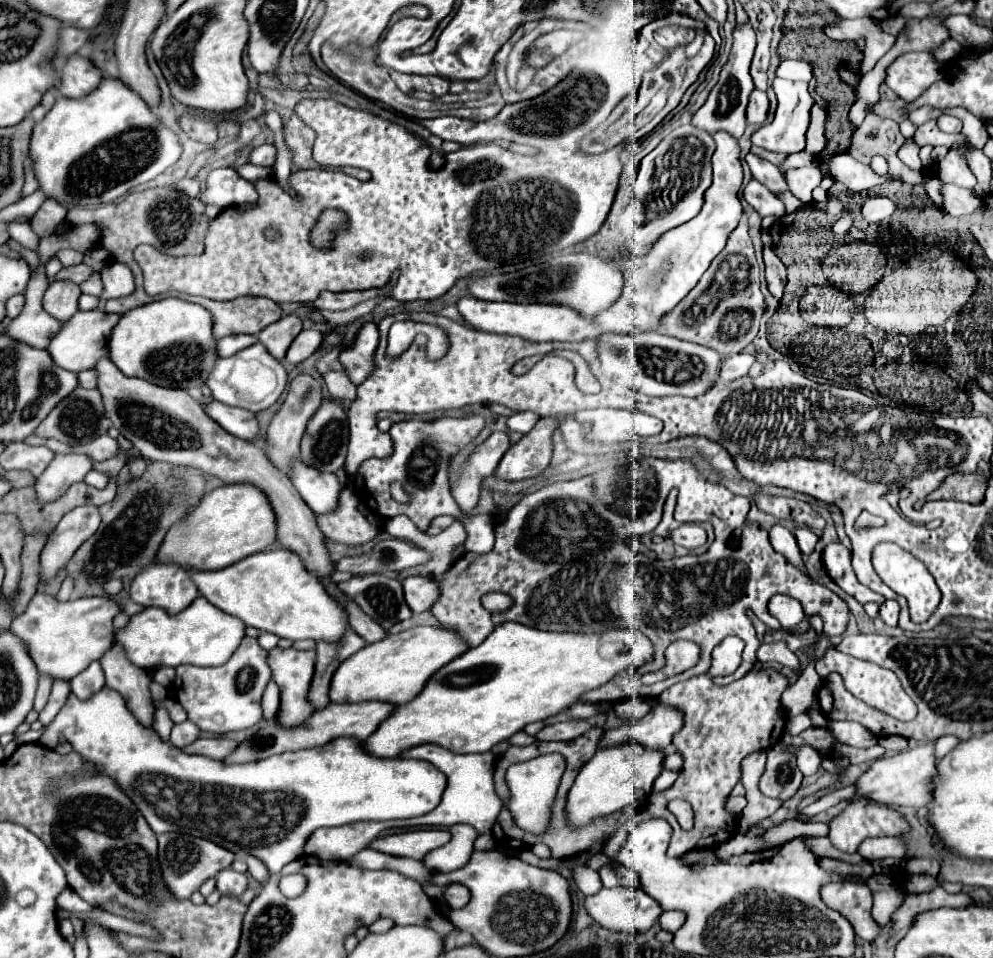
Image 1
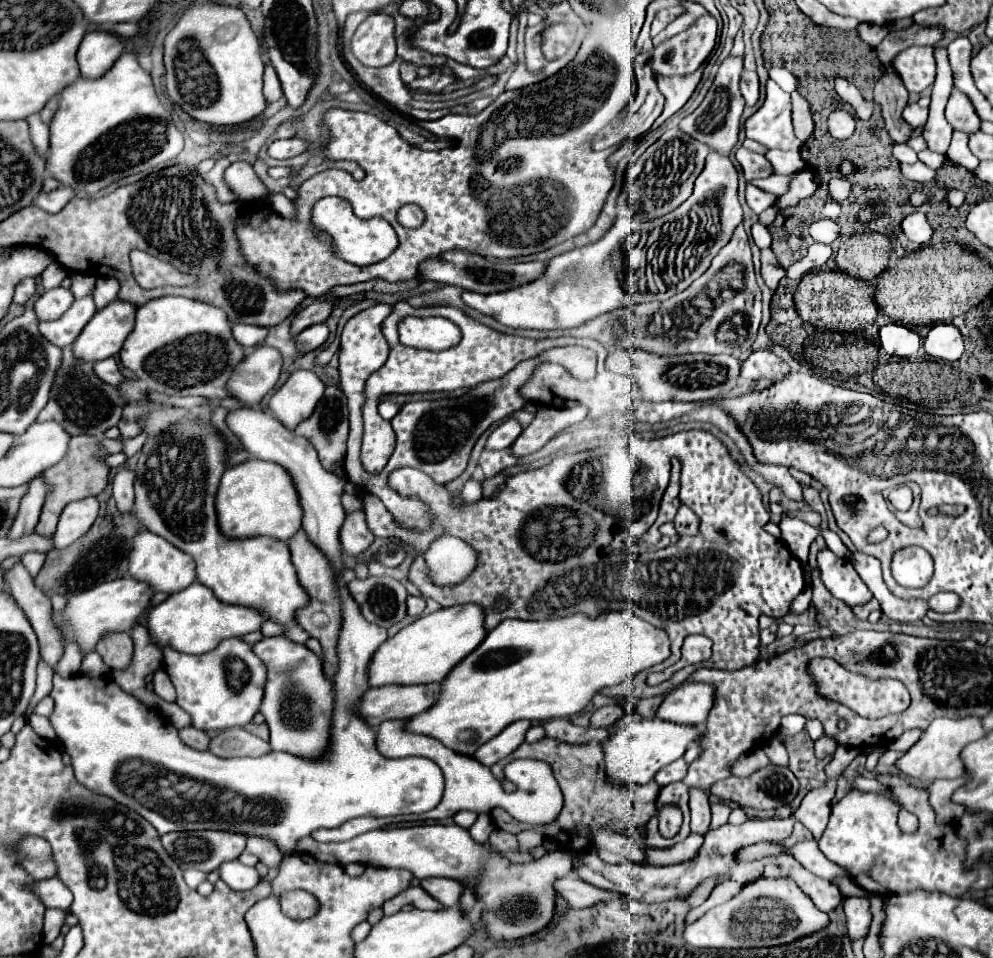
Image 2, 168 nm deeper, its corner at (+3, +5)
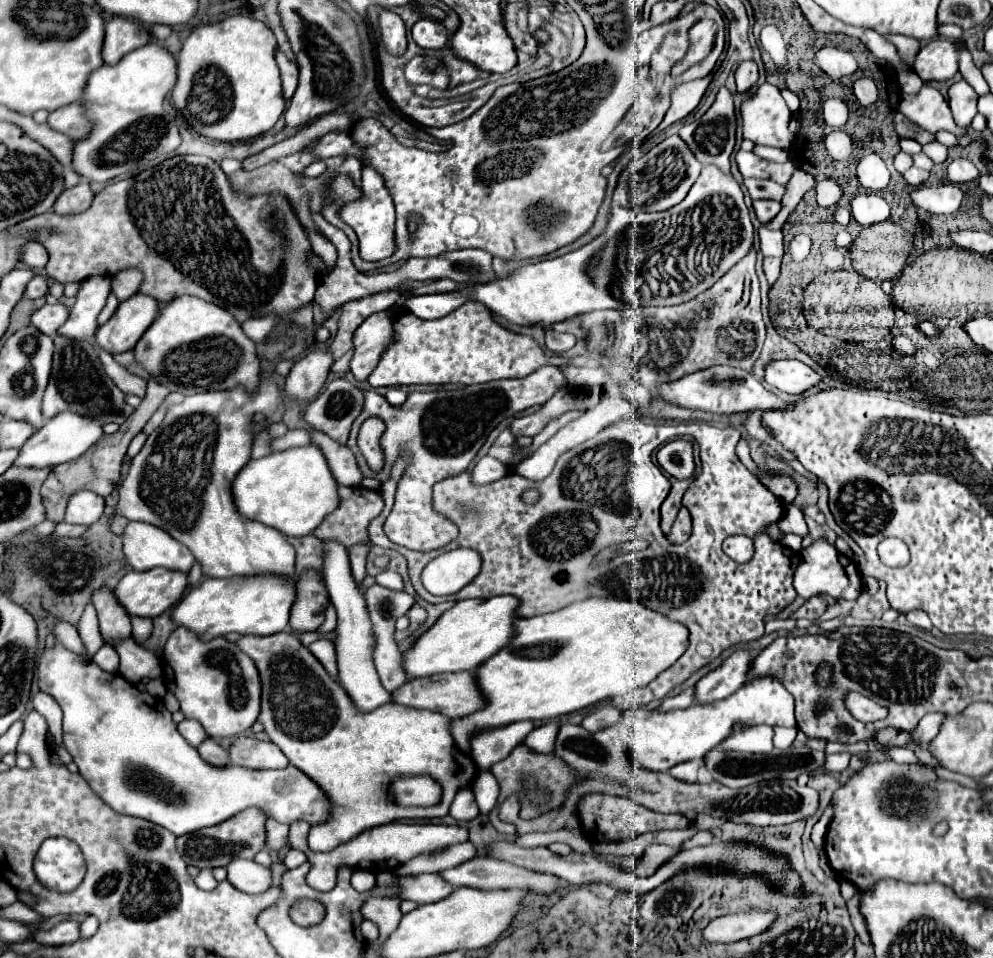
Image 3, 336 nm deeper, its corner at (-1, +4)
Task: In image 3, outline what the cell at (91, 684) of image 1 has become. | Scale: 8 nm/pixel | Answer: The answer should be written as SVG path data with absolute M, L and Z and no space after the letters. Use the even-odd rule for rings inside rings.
M102 645L102 647L98 649L98 653L92 657L92 661L94 661L100 669L104 669L104 671L108 671L108 673L116 673L116 671L118 671L118 653L116 653L116 649L110 647L110 645Z

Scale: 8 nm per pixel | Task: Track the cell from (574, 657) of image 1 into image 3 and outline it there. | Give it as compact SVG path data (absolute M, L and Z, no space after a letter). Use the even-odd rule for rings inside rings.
M588 597L552 613L536 615L530 619L516 619L516 637L510 641L510 645L474 671L478 685L488 699L488 705L472 715L454 719L450 725L452 737L462 751L468 751L470 737L476 733L476 729L494 729L524 719L548 721L598 701L626 695L646 687L662 671L674 665L678 657L688 649L688 643L688 629L682 623L676 623L632 599Z

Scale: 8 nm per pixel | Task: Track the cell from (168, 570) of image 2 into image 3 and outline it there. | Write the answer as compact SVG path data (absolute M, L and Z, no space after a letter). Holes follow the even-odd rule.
M138 521L126 525L122 533L122 549L134 571L166 567L188 573L194 563L192 551L186 545L180 545L170 533Z

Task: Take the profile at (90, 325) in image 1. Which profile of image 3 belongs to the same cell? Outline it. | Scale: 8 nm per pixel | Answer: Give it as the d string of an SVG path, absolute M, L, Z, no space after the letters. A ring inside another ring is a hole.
M136 293L122 301L108 323L96 331L96 343L108 353L124 353L136 347L148 325L160 315L160 303L154 297Z

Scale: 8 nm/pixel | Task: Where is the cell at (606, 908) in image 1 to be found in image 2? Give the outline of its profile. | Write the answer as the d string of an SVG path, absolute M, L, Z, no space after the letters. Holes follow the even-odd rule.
M564 876L554 884L556 892L560 896L566 898L566 902L572 908L588 908L594 906L598 902L608 902L612 898L618 898L618 894L608 892L608 890L600 890L580 878L572 878L572 876Z

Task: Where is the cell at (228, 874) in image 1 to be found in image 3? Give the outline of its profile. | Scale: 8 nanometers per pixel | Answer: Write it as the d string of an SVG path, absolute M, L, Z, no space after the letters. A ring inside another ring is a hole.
M236 859L228 865L228 881L242 893L258 895L272 885L272 871L256 861Z

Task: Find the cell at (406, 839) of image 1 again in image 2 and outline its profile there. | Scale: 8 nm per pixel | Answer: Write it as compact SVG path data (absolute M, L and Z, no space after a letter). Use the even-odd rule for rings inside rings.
M456 824L372 830L338 844L322 844L306 836L298 842L298 852L306 852L320 862L334 862L340 866L360 862L384 868L406 868L419 880L442 876L464 882L484 904L480 920L492 940L526 938L550 924L556 910L556 892L552 892L552 884L572 872L574 856L572 850L554 850L528 864L514 864L502 854L490 850L486 844L474 842L468 830Z

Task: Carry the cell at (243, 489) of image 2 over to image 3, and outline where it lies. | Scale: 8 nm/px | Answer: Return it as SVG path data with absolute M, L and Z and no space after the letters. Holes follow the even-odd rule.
M314 443L250 461L234 479L232 493L242 515L270 525L288 537L310 535L324 521L324 517L340 505L338 483L322 449Z

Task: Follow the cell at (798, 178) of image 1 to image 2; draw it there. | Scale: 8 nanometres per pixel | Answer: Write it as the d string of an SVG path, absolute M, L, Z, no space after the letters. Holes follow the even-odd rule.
M788 174L788 176L770 176L770 178L764 178L764 180L752 180L752 184L778 196L778 194L784 194L784 192L788 190L790 176L792 176L792 174Z

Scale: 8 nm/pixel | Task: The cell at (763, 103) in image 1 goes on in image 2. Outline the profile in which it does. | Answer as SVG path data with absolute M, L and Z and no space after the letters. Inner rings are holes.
M744 70L742 78L740 78L740 90L742 90L742 96L746 100L746 106L750 106L750 108L756 106L756 102L760 98L760 92L758 92L758 74Z

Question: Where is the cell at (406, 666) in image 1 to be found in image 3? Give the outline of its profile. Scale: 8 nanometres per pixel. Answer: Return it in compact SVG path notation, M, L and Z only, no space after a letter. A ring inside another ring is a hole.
M498 595L492 599L464 599L448 609L404 655L404 669L410 677L426 677L434 673L456 673L474 671L478 665L504 649L516 635L514 621L518 597Z

